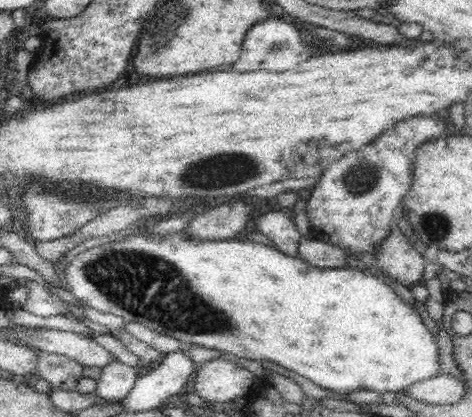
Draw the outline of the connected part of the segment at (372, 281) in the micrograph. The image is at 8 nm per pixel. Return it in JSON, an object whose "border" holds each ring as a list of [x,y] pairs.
{"border":[[[183,233],[171,234],[164,240],[149,240],[149,238],[143,238],[141,234],[135,234],[83,252],[73,261],[70,267],[64,270],[61,279],[79,302],[83,302],[87,307],[97,312],[113,313],[113,315],[122,317],[125,322],[141,323],[144,327],[156,333],[177,339],[183,345],[217,349],[233,359],[244,358],[261,364],[264,361],[277,364],[309,379],[309,381],[313,381],[315,385],[319,385],[319,387],[333,394],[353,393],[359,389],[374,391],[381,395],[391,392],[398,397],[405,395],[406,391],[418,381],[437,379],[437,377],[445,375],[440,369],[440,350],[435,334],[424,325],[423,318],[414,305],[408,304],[397,295],[391,286],[383,282],[381,277],[373,276],[373,274],[365,271],[359,272],[350,267],[319,269],[299,256],[285,255],[277,248],[265,246],[265,244],[252,243],[236,238],[233,240],[197,242],[197,240],[185,238]]]}

